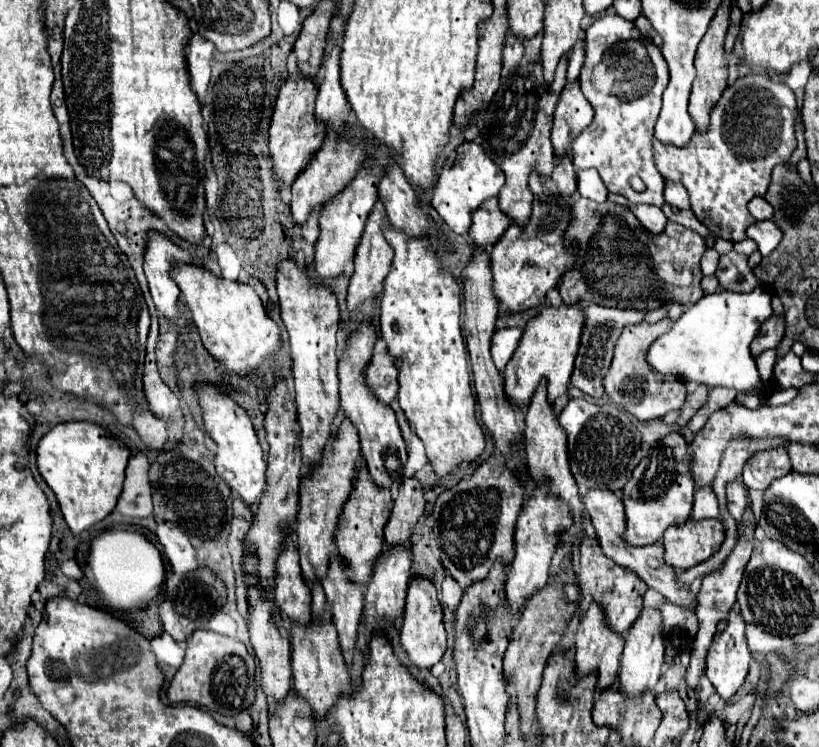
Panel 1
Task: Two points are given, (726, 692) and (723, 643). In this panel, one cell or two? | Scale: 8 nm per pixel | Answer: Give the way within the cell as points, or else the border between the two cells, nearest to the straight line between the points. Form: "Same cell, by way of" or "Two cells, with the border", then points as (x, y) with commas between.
Same cell, by way of (721, 668)

